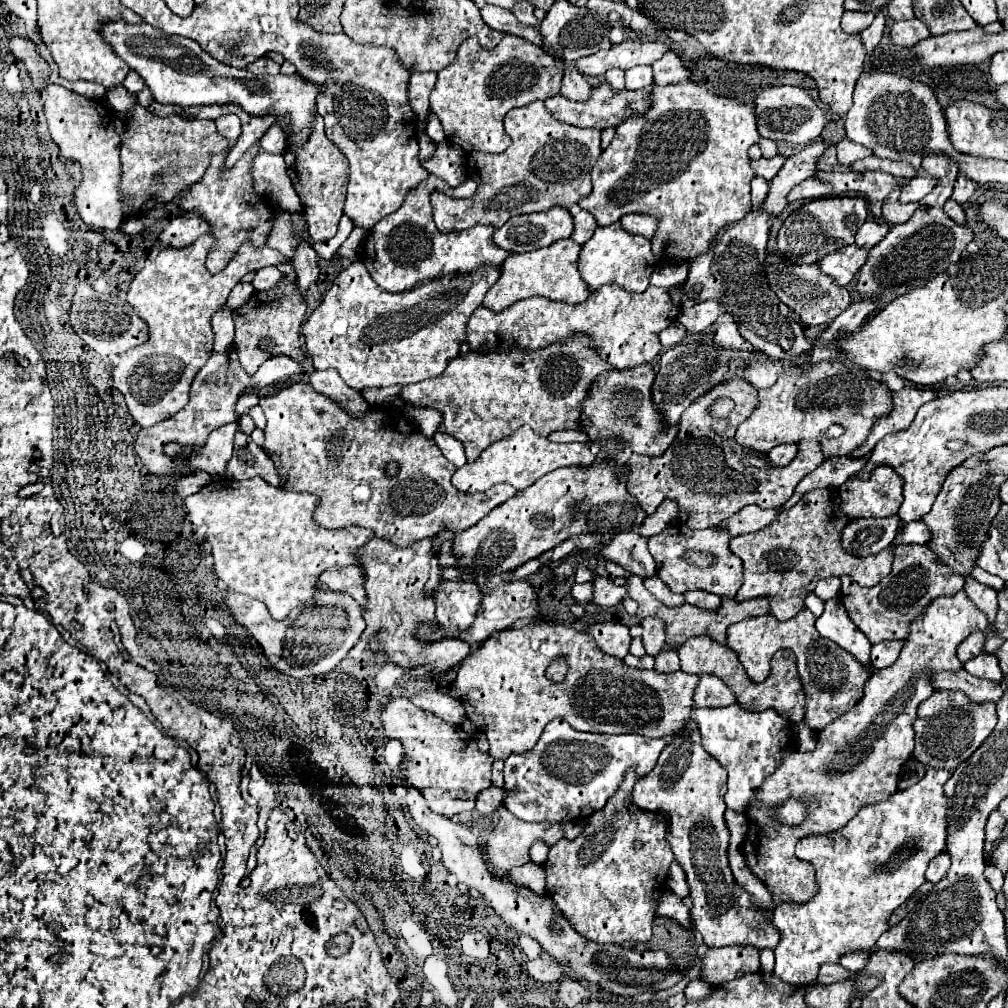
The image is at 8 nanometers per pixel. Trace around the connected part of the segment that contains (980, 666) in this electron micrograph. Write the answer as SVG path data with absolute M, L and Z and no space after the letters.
M980 653L974 659L966 661L966 671L970 671L976 677L992 679L996 683L1002 681L1002 671L999 661L996 659L996 655L992 655L992 653Z

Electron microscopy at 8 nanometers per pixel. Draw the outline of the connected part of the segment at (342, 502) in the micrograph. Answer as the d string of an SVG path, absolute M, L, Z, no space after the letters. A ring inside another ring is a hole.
M298 381L270 397L260 399L260 407L264 409L268 421L264 429L264 451L276 465L276 471L280 475L280 487L286 491L306 491L316 495L320 501L314 509L314 523L320 527L342 529L348 525L358 525L372 529L376 537L390 539L396 545L412 545L418 539L434 537L442 527L464 531L516 493L516 489L506 483L494 485L478 495L466 495L458 491L450 481L456 467L442 455L436 443L418 435L416 427L392 407L372 405L366 419L352 419L344 415L344 411L340 411L336 403L324 399L324 395L316 393L314 387L304 381ZM390 461L398 463L400 467L400 471L392 477L388 477L386 471ZM358 485L364 485L368 489L368 499L354 501L352 491Z

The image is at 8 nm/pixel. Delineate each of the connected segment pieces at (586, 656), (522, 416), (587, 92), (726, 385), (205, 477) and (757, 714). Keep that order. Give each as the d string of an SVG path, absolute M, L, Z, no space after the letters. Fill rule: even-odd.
M530 623L524 627L504 629L488 637L476 651L472 651L456 671L456 693L466 709L466 717L484 733L490 743L490 755L494 759L506 759L512 753L528 751L536 745L544 727L554 719L566 719L576 731L592 733L640 733L648 737L674 737L686 729L686 721L694 709L694 689L698 687L698 675L684 671L660 673L656 669L642 671L626 667L624 661L604 655L588 635L566 627L548 623ZM554 659L566 659L566 679L554 683L546 677L546 669Z
M572 337L540 351L502 351L478 355L458 355L444 373L424 383L402 389L402 399L414 407L432 407L442 413L440 429L464 443L468 463L492 443L512 435L524 423L540 437L552 431L576 429L582 411L584 391L598 373L612 369L592 351L586 337Z
M568 71L568 75L564 75L560 93L570 101L588 101L592 95L592 85L584 79L584 75L576 71Z
M726 379L700 395L682 413L680 431L664 455L648 457L634 453L628 459L628 469L624 471L628 493L640 501L648 515L654 513L662 501L676 501L680 509L680 523L692 531L714 527L750 503L762 509L784 505L792 497L796 485L824 461L824 455L820 451L820 443L804 439L804 443L798 445L798 455L790 465L772 467L766 455L750 453L746 447L740 447L734 439L736 429L752 413L756 403L758 391L744 379ZM718 397L730 397L736 401L736 417L708 417L706 409Z
M194 473L194 475L188 475L186 479L180 479L180 481L176 483L176 491L178 491L182 497L188 497L188 495L200 491L208 481L210 481L210 475L208 475L208 473Z
M744 707L724 709L694 709L694 719L702 735L702 747L728 771L726 805L738 813L746 813L756 803L756 795L766 777L770 777L782 761L780 735L786 735L786 747L794 741L792 721L778 711L746 711Z

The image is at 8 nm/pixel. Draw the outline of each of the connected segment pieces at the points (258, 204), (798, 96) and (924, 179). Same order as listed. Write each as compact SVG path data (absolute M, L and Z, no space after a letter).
M252 147L244 159L240 159L232 169L224 171L224 159L228 151L222 151L212 157L212 163L204 177L194 183L182 197L180 209L182 211L196 211L202 213L212 223L212 233L216 235L216 245L212 247L206 267L212 273L222 271L226 267L228 259L236 253L236 247L240 247L242 241L250 239L256 247L266 243L266 237L272 227L272 219L266 219L266 197L260 197L252 191L252 175L250 175L250 163L252 157L258 153L258 147Z
M776 85L776 87L766 87L754 101L754 111L756 111L756 121L758 121L758 133L764 139L772 141L786 141L792 145L800 143L810 143L816 139L826 123L822 109L812 101L812 97L806 93L802 87L792 87L792 85Z
M916 175L902 191L900 191L900 197L898 197L898 201L900 203L910 203L910 201L920 201L922 197L926 197L930 191L932 191L932 187L936 185L936 181L934 179L930 179L928 175Z

